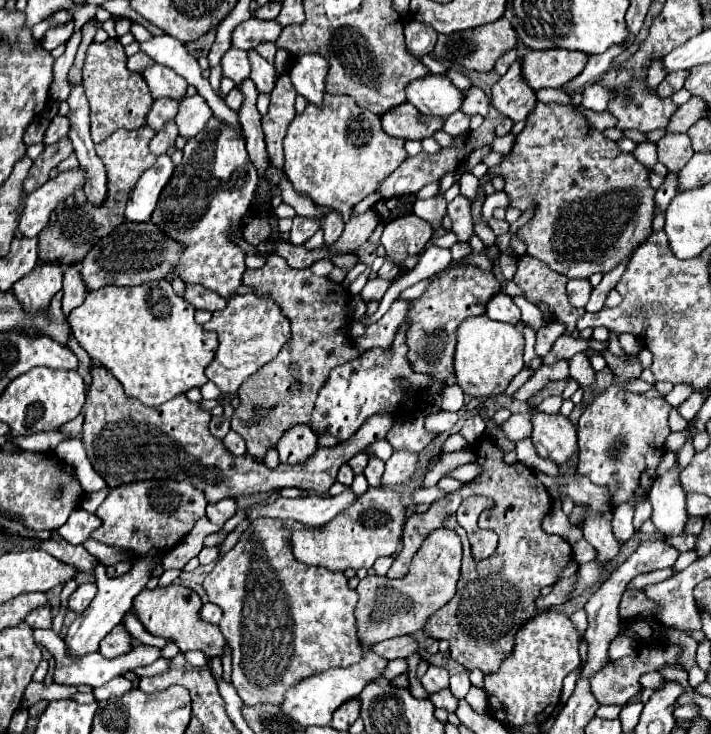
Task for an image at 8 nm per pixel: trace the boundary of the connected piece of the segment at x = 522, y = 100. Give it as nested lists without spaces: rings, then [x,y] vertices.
[[[511,64],[505,76],[491,90],[491,104],[515,122],[525,120],[537,106],[537,96],[521,76],[519,64]]]

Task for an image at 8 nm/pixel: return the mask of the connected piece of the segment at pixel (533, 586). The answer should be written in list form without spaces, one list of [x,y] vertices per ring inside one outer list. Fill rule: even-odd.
[[[483,434],[477,442],[473,442],[471,450],[475,454],[475,464],[481,466],[481,474],[447,496],[435,500],[427,512],[407,518],[401,538],[403,548],[389,568],[387,578],[403,578],[407,574],[415,550],[431,530],[453,528],[463,542],[463,566],[457,594],[425,622],[423,632],[431,638],[445,638],[451,644],[451,658],[465,668],[481,668],[485,674],[489,674],[495,672],[501,660],[511,652],[515,632],[537,614],[533,600],[539,596],[539,590],[557,582],[561,568],[571,560],[573,552],[569,542],[565,542],[561,536],[547,534],[541,528],[543,518],[551,512],[553,500],[539,482],[533,468],[521,462],[505,464],[505,452],[489,434]],[[473,494],[489,496],[495,502],[495,508],[491,510],[491,528],[499,536],[499,546],[489,558],[481,562],[473,558],[471,548],[467,546],[467,534],[455,520],[455,510],[459,504]]]

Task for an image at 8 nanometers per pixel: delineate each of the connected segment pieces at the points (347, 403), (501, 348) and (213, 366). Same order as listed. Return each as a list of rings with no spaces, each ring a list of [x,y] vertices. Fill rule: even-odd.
[[[405,320],[397,334],[395,340],[389,348],[369,348],[365,350],[359,358],[345,362],[331,370],[327,384],[317,394],[317,402],[311,414],[311,430],[317,436],[331,434],[339,442],[349,440],[367,418],[375,414],[391,414],[393,418],[413,418],[421,408],[427,406],[427,394],[435,378],[431,374],[419,374],[411,370],[411,364],[407,362],[407,326],[411,326],[411,320]],[[401,380],[409,382],[409,388],[401,384]],[[415,398],[415,402],[413,402]]]
[[[487,314],[471,316],[463,320],[457,330],[457,348],[453,358],[457,384],[463,388],[465,394],[475,398],[487,398],[505,392],[513,376],[525,366],[523,346],[525,346],[525,338],[515,326],[495,322],[487,318]]]
[[[247,294],[231,298],[227,308],[213,312],[213,318],[203,328],[213,330],[219,336],[219,348],[205,374],[219,386],[221,392],[235,392],[251,374],[271,362],[271,358],[277,358],[285,342],[291,340],[291,322],[269,294]]]

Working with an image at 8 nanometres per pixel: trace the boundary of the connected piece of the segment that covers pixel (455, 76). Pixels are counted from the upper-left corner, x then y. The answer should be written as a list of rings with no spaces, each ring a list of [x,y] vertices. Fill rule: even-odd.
[[[449,70],[446,73],[446,76],[450,79],[450,81],[460,90],[468,90],[471,88],[472,83],[470,79],[464,74],[457,72],[455,70]]]

